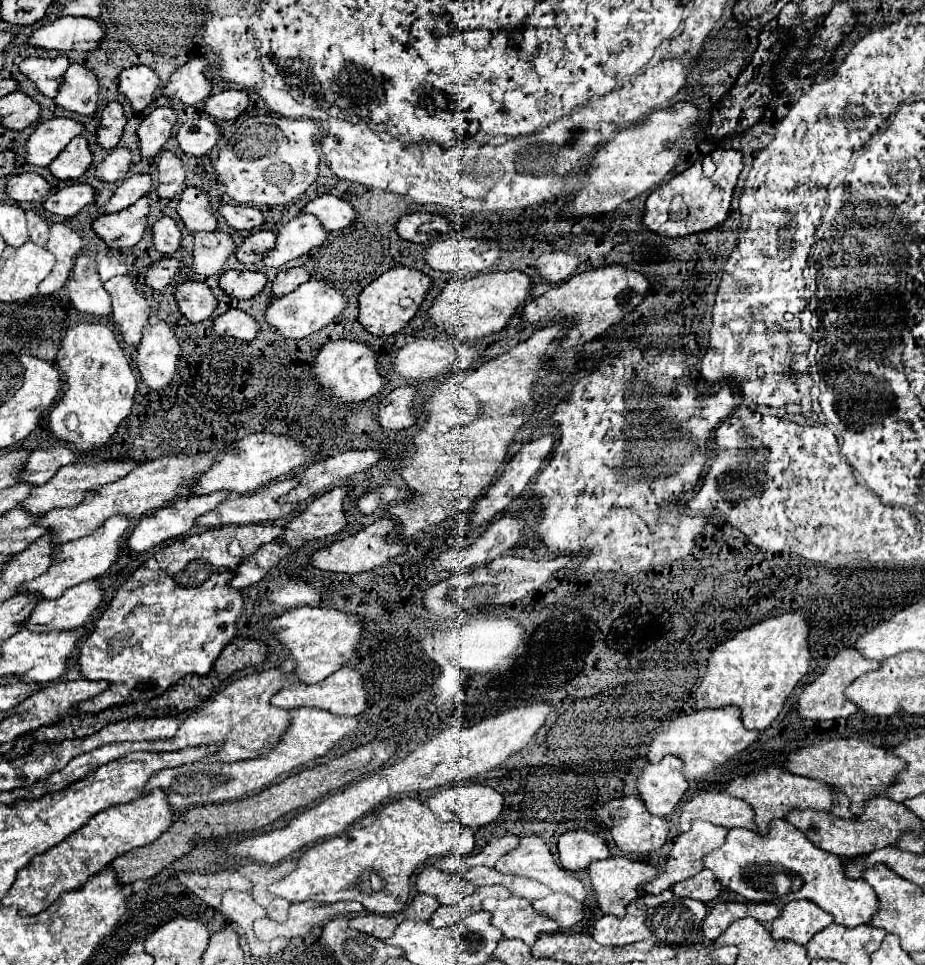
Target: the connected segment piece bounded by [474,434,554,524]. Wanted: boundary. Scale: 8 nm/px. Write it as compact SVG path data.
M546 434L546 436L538 438L538 440L532 440L532 442L524 444L524 446L520 448L520 452L506 464L506 470L504 470L504 474L496 480L496 484L486 492L484 498L480 498L478 504L474 506L474 524L488 522L488 520L492 520L496 514L504 512L504 508L508 508L508 504L510 504L512 500L516 500L516 498L524 492L524 488L534 480L534 476L538 474L540 466L542 466L544 460L548 458L552 446L554 446L554 436L552 436L552 434Z

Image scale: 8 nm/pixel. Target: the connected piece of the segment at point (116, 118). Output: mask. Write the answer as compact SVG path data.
M110 102L104 112L102 112L102 120L100 120L100 130L98 130L98 142L102 148L110 150L118 144L124 128L126 128L126 114L124 114L124 106L118 102Z

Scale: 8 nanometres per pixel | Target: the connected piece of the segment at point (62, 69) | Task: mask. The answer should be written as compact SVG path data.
M56 56L56 58L24 58L20 62L20 70L38 86L38 90L50 98L58 94L58 88L62 86L62 76L66 74L66 68L70 64L68 56Z

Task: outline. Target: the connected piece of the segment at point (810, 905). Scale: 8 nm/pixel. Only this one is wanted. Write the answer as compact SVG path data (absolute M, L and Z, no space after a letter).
M810 900L788 902L782 914L772 922L772 936L780 940L792 940L796 944L806 944L816 932L834 922L832 914L824 912Z

